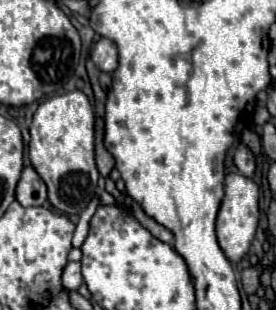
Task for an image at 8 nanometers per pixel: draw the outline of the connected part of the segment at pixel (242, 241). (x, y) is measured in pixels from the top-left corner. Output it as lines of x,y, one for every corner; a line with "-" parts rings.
228,173
224,181
224,199
220,203
218,219
216,219
216,235
222,251
230,261
240,261
254,239
258,227
258,187
252,179
240,173

